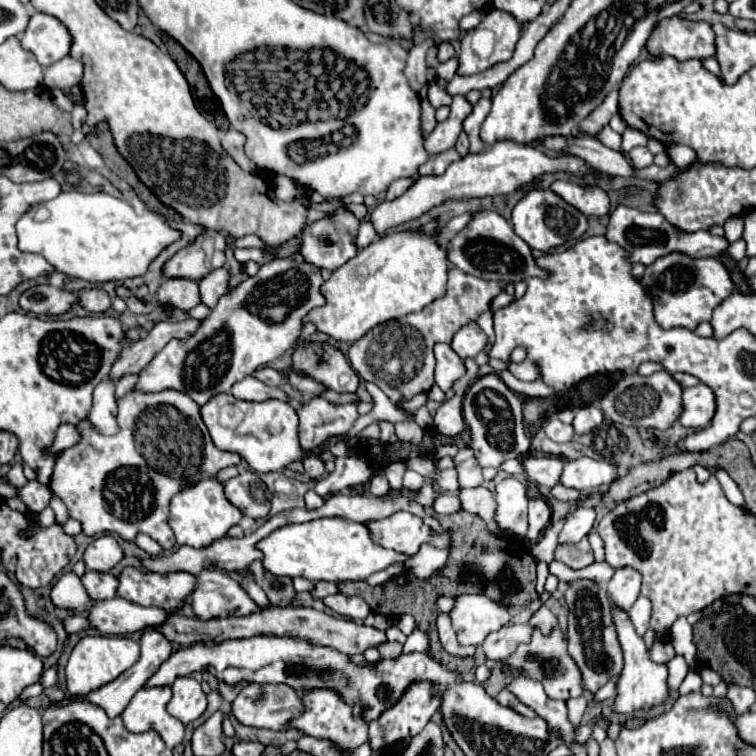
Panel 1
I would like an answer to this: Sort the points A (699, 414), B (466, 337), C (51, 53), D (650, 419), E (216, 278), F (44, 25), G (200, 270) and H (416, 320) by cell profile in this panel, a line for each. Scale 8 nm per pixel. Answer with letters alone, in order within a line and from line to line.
A
B
C F
D
E
G
H

